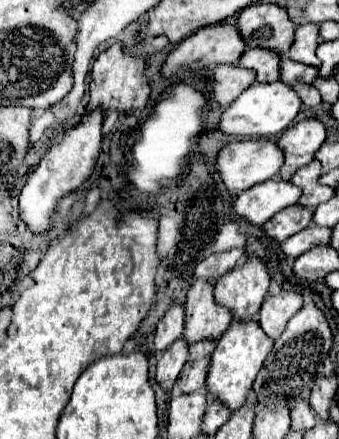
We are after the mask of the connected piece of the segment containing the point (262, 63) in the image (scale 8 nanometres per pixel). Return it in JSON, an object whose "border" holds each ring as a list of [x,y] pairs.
{"border":[[[253,48],[247,54],[241,54],[237,66],[253,70],[257,74],[257,82],[275,82],[279,78],[279,56],[269,50]]]}

